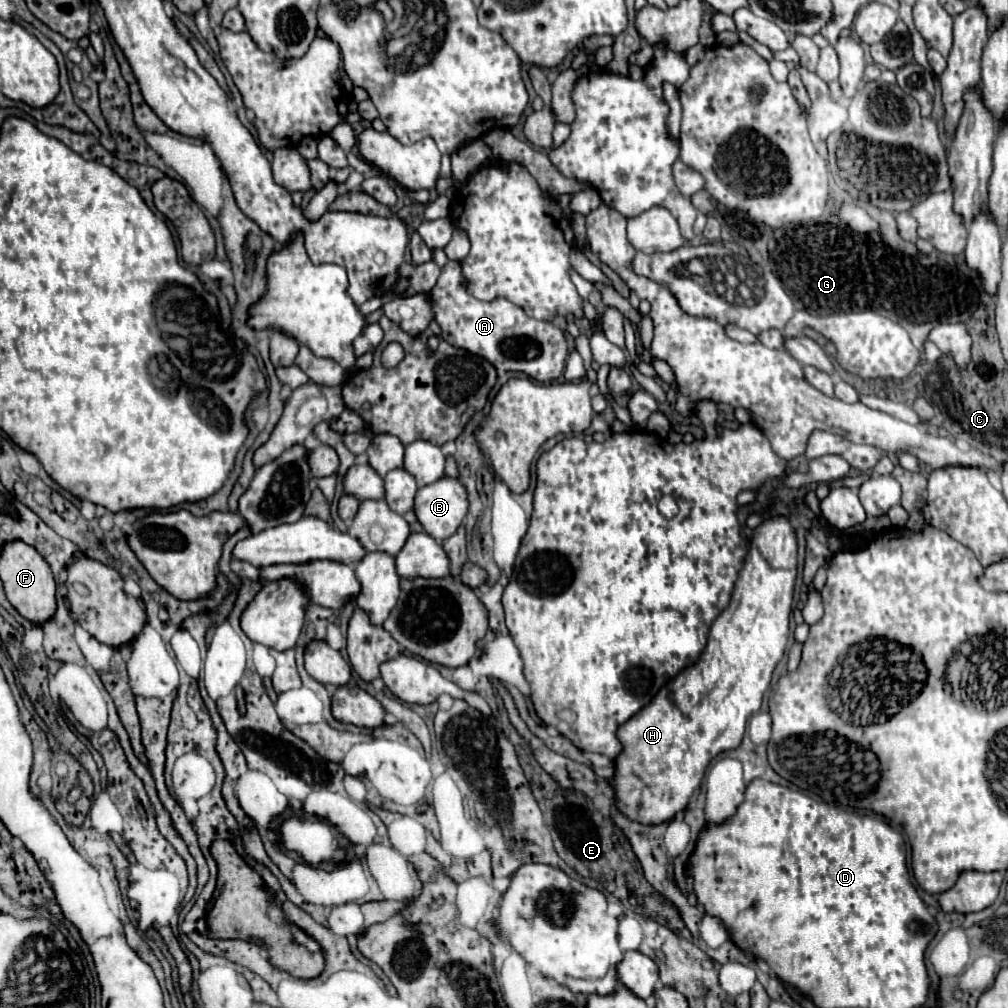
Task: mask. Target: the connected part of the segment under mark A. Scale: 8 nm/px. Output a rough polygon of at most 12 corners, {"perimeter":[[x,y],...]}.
{"perimeter":[[443,267],[435,321],[449,345],[535,381],[563,375],[563,331],[503,297],[471,297]]}

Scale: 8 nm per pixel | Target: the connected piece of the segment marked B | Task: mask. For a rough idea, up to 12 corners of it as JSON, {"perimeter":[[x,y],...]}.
{"perimeter":[[443,477],[419,489],[413,511],[437,541],[467,517],[461,479]]}

